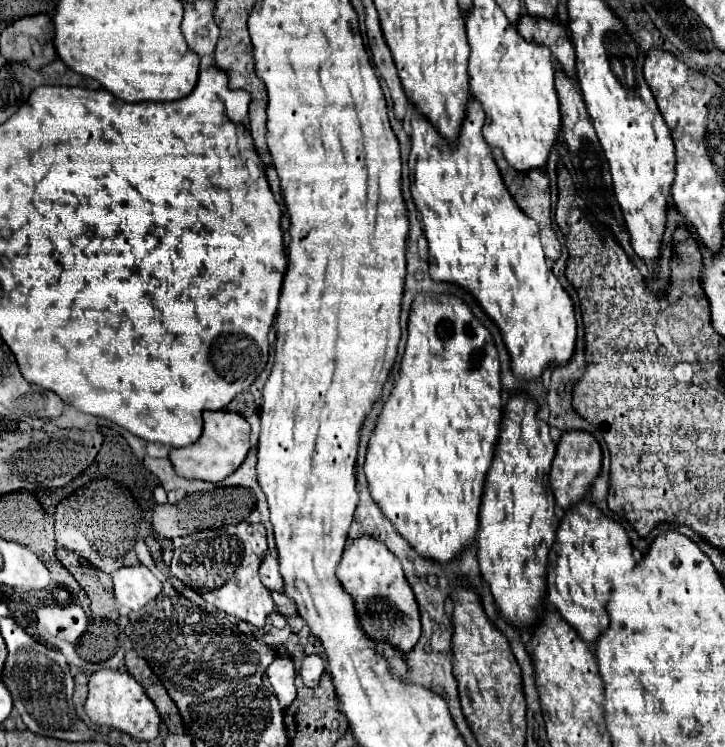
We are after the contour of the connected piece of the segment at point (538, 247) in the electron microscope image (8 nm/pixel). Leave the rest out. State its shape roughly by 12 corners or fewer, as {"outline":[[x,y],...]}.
{"outline":[[414,112],[430,276],[474,296],[512,372],[576,348],[576,316],[482,138]]}

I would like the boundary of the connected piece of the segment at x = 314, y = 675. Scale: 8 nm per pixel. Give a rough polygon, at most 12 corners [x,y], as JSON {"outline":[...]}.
{"outline":[[318,654],[304,658],[304,686],[318,686],[324,662]]}

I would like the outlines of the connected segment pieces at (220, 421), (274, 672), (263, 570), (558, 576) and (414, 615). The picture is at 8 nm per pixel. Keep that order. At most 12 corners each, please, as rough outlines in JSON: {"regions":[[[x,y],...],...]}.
{"regions":[[[206,410],[198,442],[174,448],[176,474],[222,482],[250,450],[248,420]],[[276,656],[268,680],[288,708],[296,698],[292,658]],[[266,554],[260,580],[268,590],[282,590],[278,556]],[[594,504],[566,512],[548,602],[594,646],[614,578],[636,566]],[[372,536],[344,548],[338,580],[374,640],[404,654],[420,612],[398,558]]]}

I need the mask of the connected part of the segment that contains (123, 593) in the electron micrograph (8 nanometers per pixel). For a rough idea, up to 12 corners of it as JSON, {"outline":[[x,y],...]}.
{"outline":[[146,566],[112,574],[116,602],[140,610],[162,592]]}

